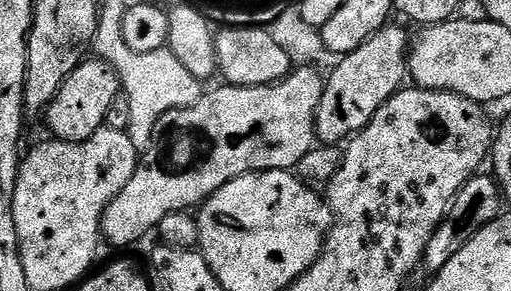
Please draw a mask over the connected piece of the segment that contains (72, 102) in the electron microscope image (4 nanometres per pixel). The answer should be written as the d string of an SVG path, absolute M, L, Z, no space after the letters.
M99 59L84 60L66 79L66 83L62 83L58 95L54 95L47 107L48 129L52 132L49 134L55 140L66 143L82 143L90 139L90 135L105 128L106 115L120 92L120 77L114 66Z

